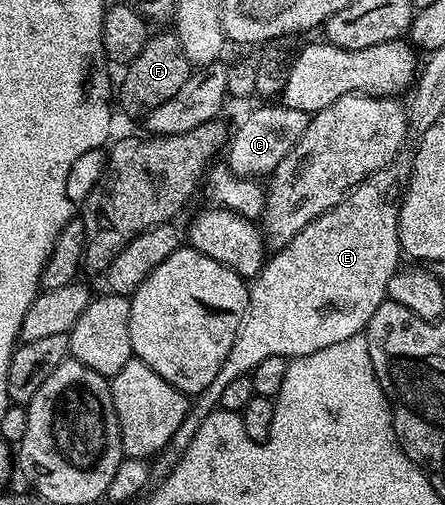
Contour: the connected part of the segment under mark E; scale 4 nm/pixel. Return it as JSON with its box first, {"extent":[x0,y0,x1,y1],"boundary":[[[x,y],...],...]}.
{"extent":[150,144,416,482],"boundary":[[[407,144],[393,157],[392,162],[372,173],[359,185],[354,186],[343,201],[333,206],[311,222],[302,232],[297,233],[281,250],[274,251],[262,266],[260,273],[252,279],[249,286],[247,307],[244,308],[243,320],[231,350],[223,360],[219,374],[197,394],[190,403],[188,414],[176,429],[175,436],[164,450],[150,463],[150,479],[158,482],[166,478],[175,464],[182,459],[182,454],[191,444],[192,437],[199,432],[200,425],[207,416],[220,407],[223,391],[241,374],[252,373],[253,368],[268,356],[279,356],[286,360],[310,355],[321,348],[330,347],[340,340],[350,339],[364,331],[376,308],[387,298],[387,284],[391,276],[400,267],[400,242],[398,240],[398,212],[404,189],[409,184],[410,174],[414,168],[416,147]]]}

